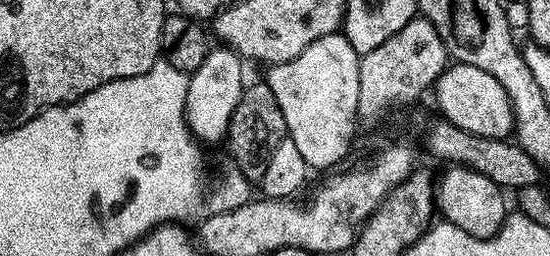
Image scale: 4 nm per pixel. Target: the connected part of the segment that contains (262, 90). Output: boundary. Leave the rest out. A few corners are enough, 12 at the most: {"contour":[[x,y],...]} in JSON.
{"contour":[[249,83],[226,137],[235,171],[266,174],[288,128],[270,86]]}

